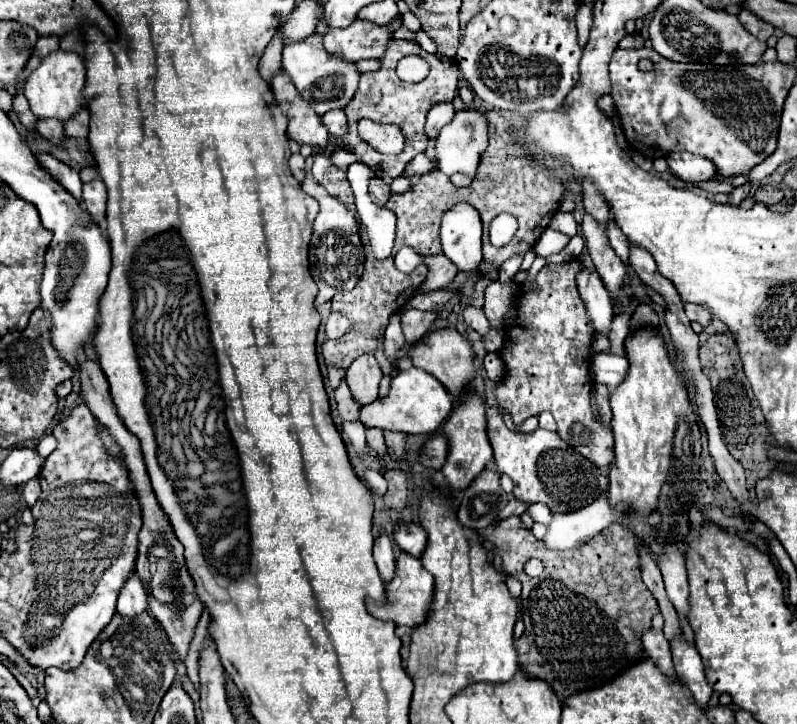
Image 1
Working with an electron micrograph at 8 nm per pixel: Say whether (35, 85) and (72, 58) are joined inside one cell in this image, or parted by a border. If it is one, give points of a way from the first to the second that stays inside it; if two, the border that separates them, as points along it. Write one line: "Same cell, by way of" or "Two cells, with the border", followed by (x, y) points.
Same cell, by way of (46, 67)

